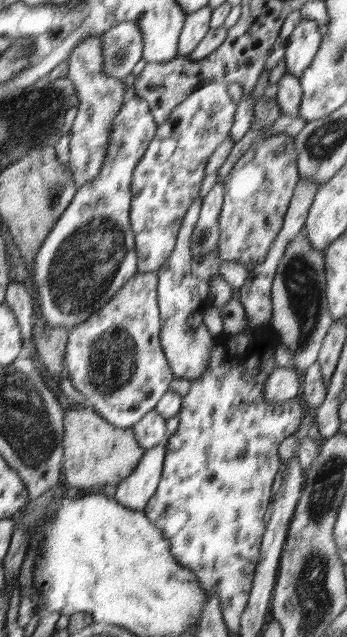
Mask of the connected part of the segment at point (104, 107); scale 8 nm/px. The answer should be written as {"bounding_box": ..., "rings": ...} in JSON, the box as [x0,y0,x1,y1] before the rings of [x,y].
{"bounding_box":[67,35,130,188],"rings":[[[102,35],[88,36],[84,38],[76,49],[70,54],[69,73],[67,77],[75,86],[79,106],[77,115],[72,125],[72,141],[69,148],[69,170],[76,182],[77,188],[94,180],[107,160],[107,146],[110,145],[111,126],[115,122],[115,116],[123,108],[123,104],[130,94],[127,93],[123,78],[111,78],[102,69]]]}

